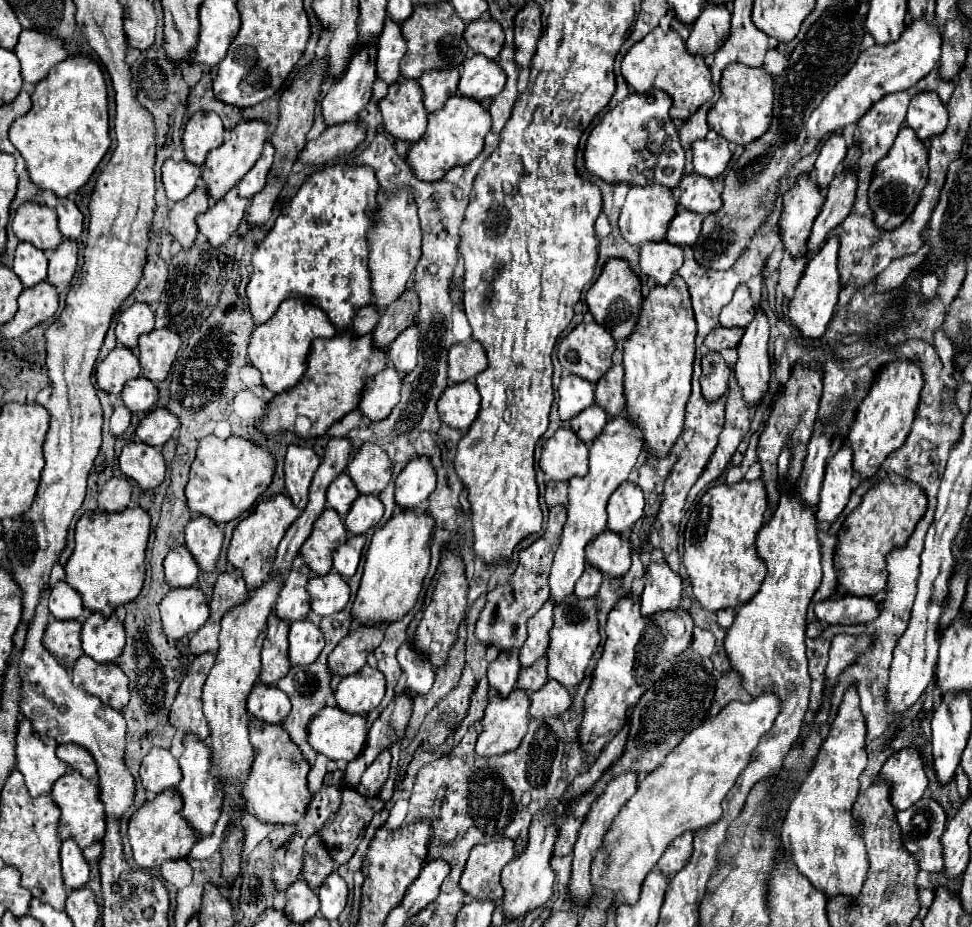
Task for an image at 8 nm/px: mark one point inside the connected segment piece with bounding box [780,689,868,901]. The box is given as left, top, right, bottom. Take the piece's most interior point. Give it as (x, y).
(820, 836)

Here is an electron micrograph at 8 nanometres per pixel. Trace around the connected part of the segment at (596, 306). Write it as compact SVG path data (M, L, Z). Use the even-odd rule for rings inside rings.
M610 259L604 265L598 281L586 293L586 303L588 303L590 313L594 315L596 323L604 325L610 331L610 335L614 337L616 343L624 343L634 333L638 317L640 317L642 301L644 301L644 297L642 297L640 279L636 277L636 273L628 267L628 263L624 259Z

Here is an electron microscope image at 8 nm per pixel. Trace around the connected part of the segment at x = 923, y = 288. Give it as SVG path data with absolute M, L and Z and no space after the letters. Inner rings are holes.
M924 273L920 279L920 295L922 299L934 299L936 297L936 289L938 289L940 281L936 277L936 273Z

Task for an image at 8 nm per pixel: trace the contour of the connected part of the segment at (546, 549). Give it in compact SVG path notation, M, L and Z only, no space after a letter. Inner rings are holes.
M562 507L550 509L544 533L530 547L518 551L518 565L516 565L516 571L512 573L512 577L486 595L486 605L476 621L476 631L474 631L476 639L482 645L486 645L486 647L496 645L500 651L522 647L522 643L526 639L528 619L550 597L548 571L552 565L552 555L556 553L556 547L560 547L560 535L562 535L564 523L566 523L566 509L562 509Z

